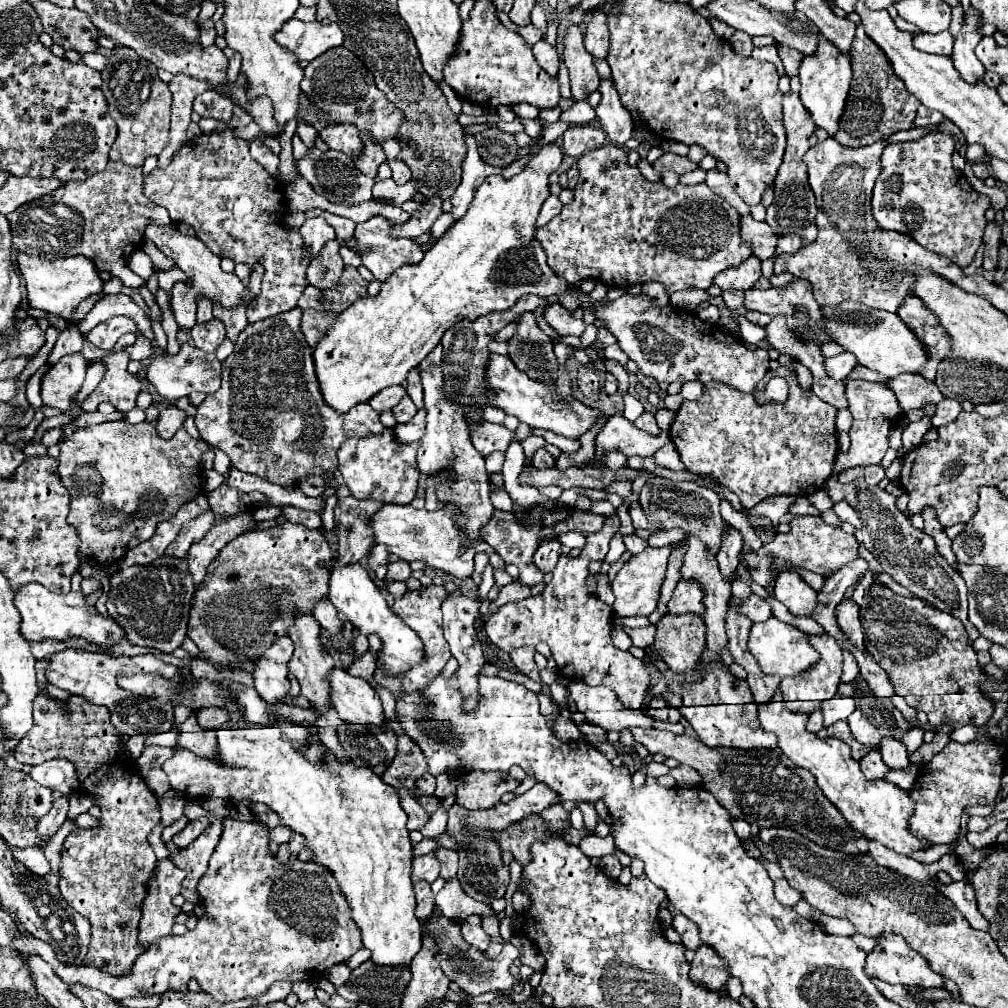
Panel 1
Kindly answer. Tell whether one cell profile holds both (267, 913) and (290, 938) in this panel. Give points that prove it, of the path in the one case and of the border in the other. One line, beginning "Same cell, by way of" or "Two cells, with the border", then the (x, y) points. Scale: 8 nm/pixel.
Same cell, by way of (280, 928)

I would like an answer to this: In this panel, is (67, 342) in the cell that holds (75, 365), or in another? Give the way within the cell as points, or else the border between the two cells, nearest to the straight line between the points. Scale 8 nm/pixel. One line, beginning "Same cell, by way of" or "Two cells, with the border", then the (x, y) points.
Two cells, with the border (50, 369), (53, 366), (55, 366), (55, 364), (58, 364), (61, 358), (71, 355), (76, 351), (80, 351)

